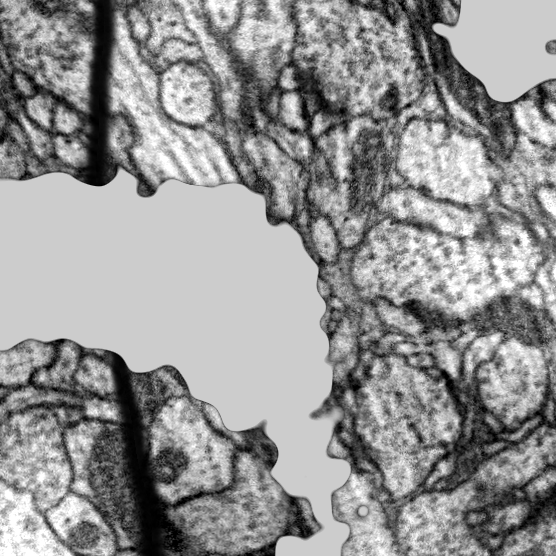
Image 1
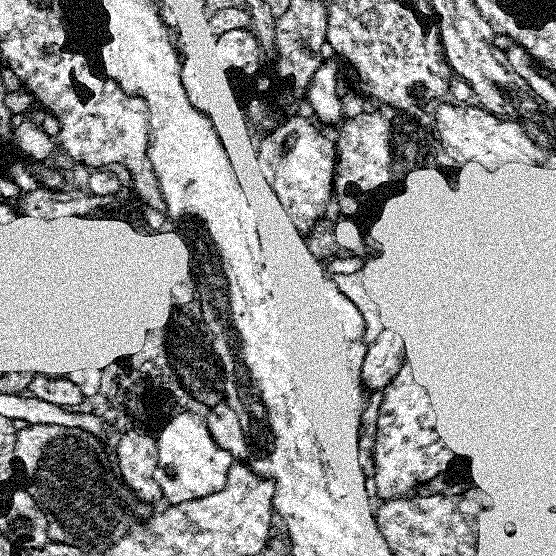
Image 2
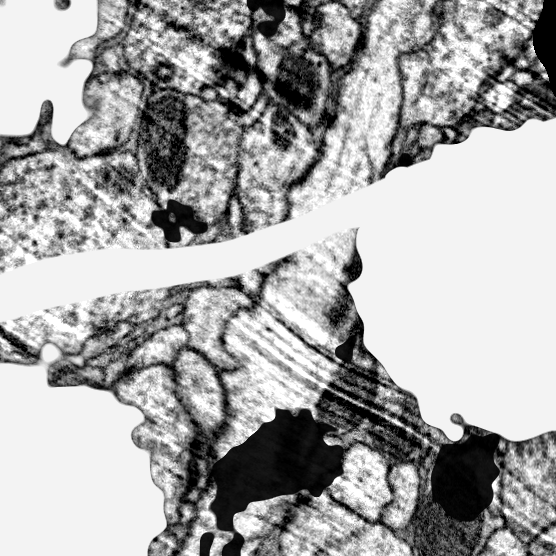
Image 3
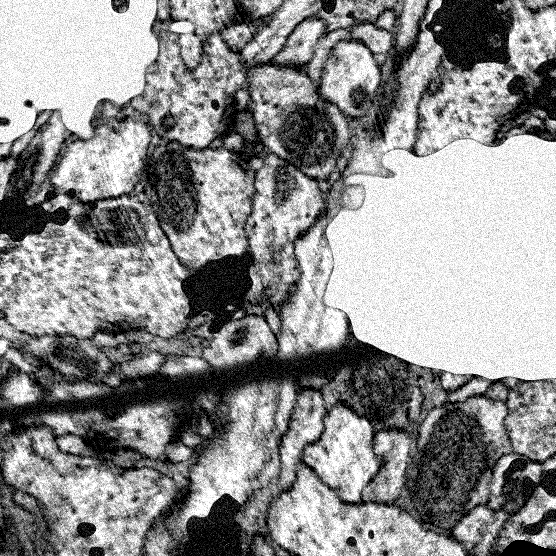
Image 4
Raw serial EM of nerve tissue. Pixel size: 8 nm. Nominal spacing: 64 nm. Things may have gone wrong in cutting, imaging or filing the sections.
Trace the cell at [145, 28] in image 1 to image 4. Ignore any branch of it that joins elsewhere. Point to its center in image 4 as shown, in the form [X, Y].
[386, 21]

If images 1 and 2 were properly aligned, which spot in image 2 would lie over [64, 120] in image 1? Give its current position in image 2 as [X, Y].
[32, 112]

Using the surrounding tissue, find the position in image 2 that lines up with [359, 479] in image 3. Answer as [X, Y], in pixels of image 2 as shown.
[193, 461]

